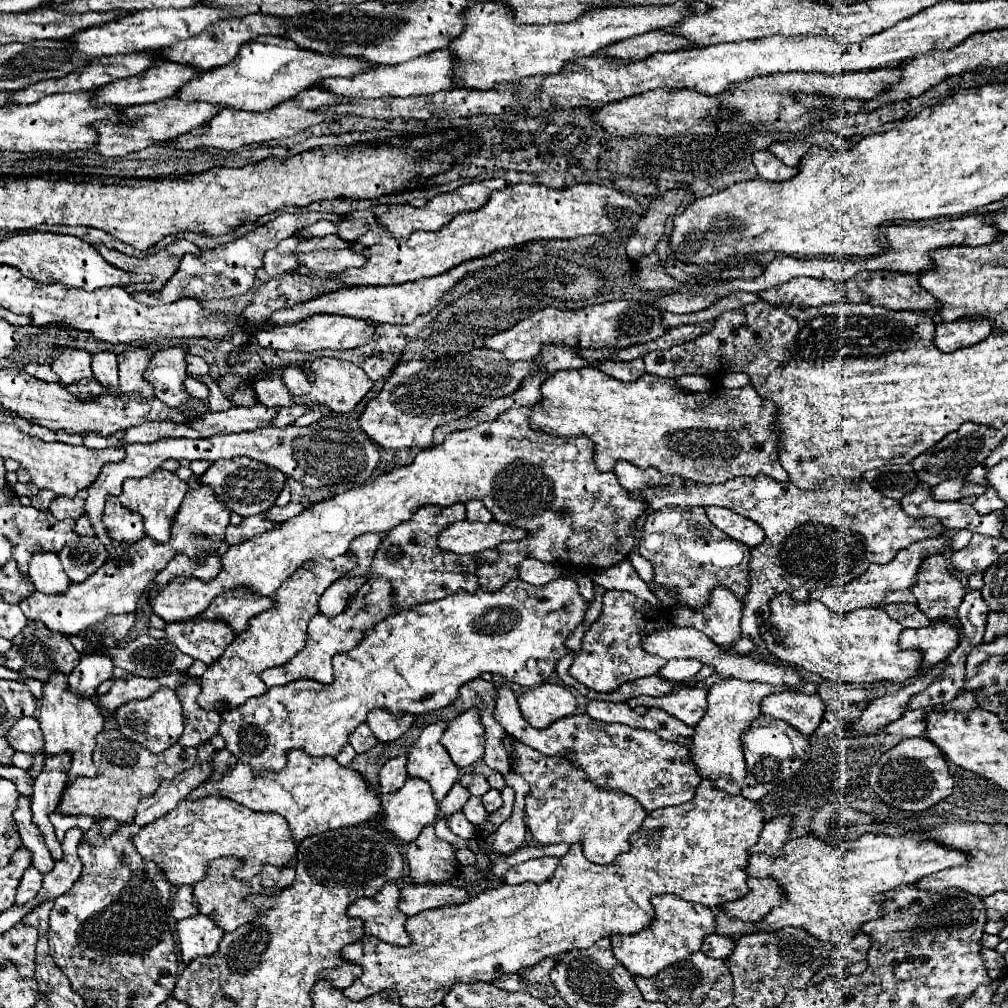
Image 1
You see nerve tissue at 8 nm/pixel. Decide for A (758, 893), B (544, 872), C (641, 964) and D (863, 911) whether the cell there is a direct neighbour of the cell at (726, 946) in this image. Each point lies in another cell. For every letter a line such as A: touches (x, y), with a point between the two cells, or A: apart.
A: apart
B: apart
C: touches (703, 940)
D: touches (725, 935)

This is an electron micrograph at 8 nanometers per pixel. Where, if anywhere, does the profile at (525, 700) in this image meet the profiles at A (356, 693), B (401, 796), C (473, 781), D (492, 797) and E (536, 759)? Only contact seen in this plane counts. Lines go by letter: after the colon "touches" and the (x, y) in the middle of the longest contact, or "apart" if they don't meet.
A: touches (534, 686)
B: apart
C: apart
D: apart
E: apart

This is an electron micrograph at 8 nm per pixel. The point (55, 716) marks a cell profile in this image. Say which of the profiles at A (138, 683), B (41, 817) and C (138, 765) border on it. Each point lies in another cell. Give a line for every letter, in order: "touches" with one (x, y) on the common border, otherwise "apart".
A: touches (97, 705)
B: touches (69, 766)
C: touches (92, 762)

